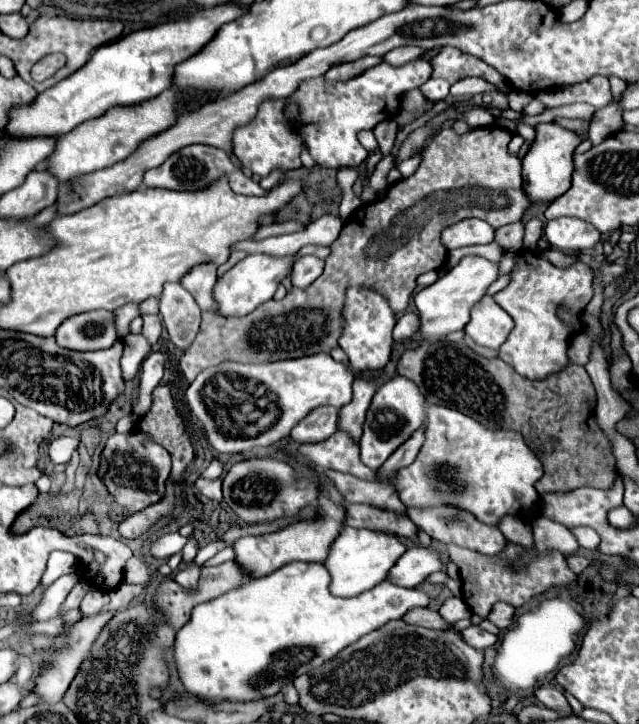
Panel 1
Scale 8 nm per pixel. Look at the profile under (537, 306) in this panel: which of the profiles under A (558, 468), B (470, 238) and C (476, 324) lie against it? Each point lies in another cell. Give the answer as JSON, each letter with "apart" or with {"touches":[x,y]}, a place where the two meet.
{"A":{"touches":[525,376]},"B":"apart","C":{"touches":[509,315]}}

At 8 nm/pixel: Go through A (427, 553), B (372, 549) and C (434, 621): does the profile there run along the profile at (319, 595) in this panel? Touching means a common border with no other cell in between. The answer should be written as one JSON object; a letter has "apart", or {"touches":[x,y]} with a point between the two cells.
{"A":{"touches":[399,584]},"B":{"touches":[345,596]},"C":{"touches":[410,610]}}

